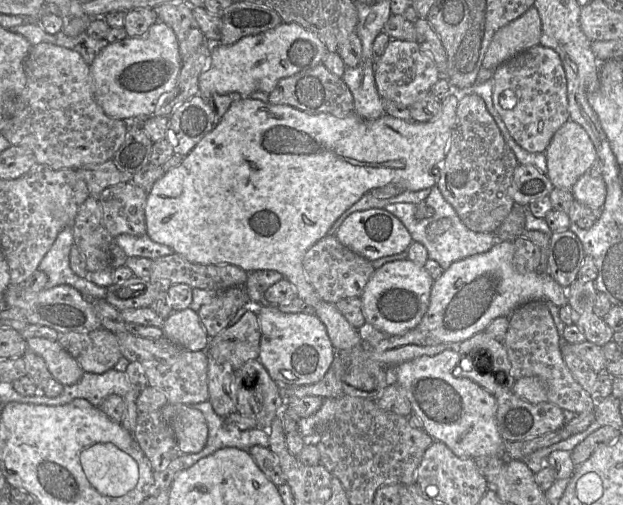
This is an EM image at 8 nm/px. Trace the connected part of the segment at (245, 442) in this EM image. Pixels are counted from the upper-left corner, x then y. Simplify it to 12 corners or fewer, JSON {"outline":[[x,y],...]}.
{"outline":[[210,400],[189,406],[204,415],[200,452],[179,454],[183,469],[224,447],[269,447],[268,430],[227,424]]}

